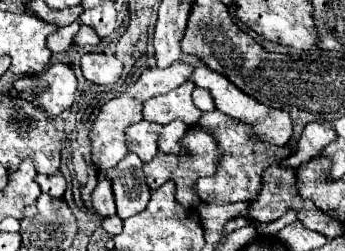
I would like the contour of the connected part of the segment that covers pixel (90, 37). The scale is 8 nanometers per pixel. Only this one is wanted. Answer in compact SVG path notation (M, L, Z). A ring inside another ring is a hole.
M80 25L80 31L74 35L74 43L76 45L98 45L100 37L96 35L96 31L92 27Z

